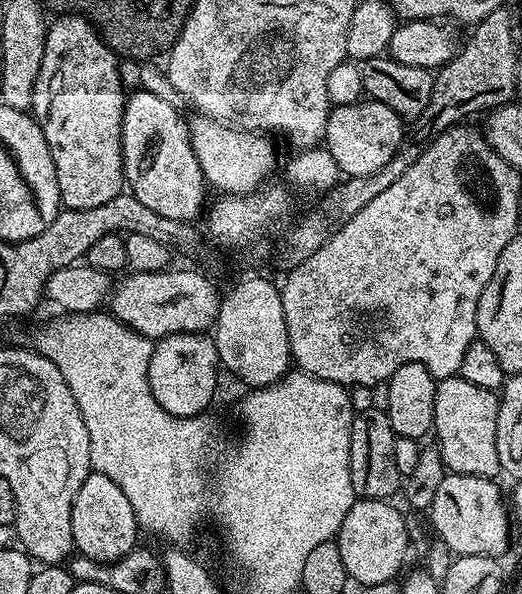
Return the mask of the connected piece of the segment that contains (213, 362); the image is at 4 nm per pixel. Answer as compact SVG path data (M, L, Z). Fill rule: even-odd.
M179 333L161 337L153 344L148 368L150 391L170 415L199 417L216 397L216 380L222 374L215 340L208 333Z

